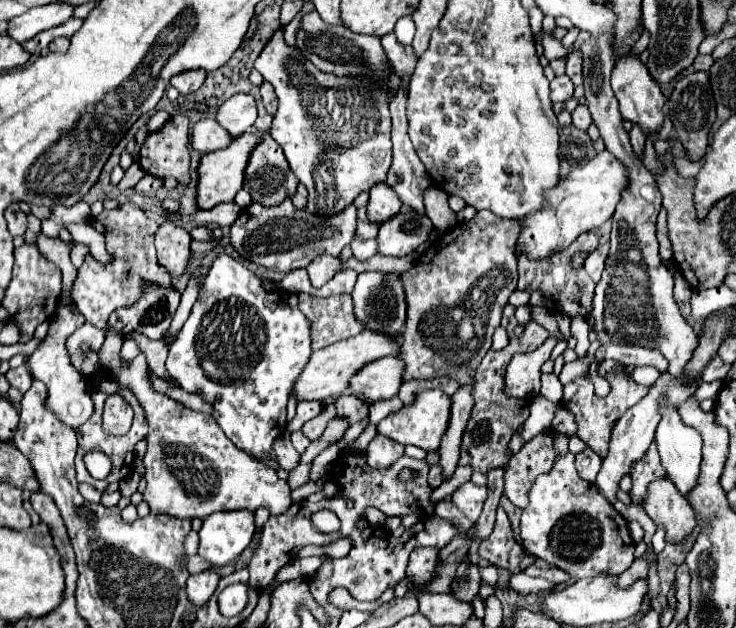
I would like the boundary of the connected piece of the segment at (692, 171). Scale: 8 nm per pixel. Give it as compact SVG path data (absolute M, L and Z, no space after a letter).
M675 156L675 168L677 168L677 172L681 174L681 176L695 176L699 170L701 170L701 166L705 164L705 158L701 158L701 160L697 160L697 162L689 162L689 160L685 160L685 158L677 158Z

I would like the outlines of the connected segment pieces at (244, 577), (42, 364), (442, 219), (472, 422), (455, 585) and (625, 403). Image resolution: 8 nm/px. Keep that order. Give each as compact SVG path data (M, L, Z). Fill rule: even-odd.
M241 568L241 570L233 572L231 576L225 576L225 580L223 580L223 588L231 586L231 584L235 584L235 582L247 584L247 582L249 582L249 570L247 570L247 568Z
M61 306L57 308L55 316L51 318L51 328L43 344L29 356L29 370L37 380L41 380L47 386L47 398L45 398L45 408L65 426L77 430L83 422L89 420L93 412L93 402L91 402L91 384L87 384L87 376L79 374L75 366L69 360L69 354L65 350L65 340L85 324L85 316L79 312L77 306Z
M427 188L425 192L425 210L439 234L447 232L447 228L453 228L457 222L457 214L449 208L447 198L449 194L439 188Z
M505 306L503 318L501 318L503 328L509 330L509 344L499 352L495 352L495 350L487 352L487 356L483 358L483 366L479 366L477 382L473 388L475 406L473 406L471 418L467 422L463 438L461 438L459 466L471 466L473 472L481 472L481 474L489 474L491 470L505 468L509 464L509 460L513 456L509 452L509 440L511 440L513 432L529 418L529 398L509 398L505 394L505 370L515 354L533 352L549 336L549 332L533 320L525 324L525 330L521 336L515 336L513 330L517 328L519 322L515 320L513 312L515 312L513 306Z
M469 564L465 578L453 578L453 582L451 582L451 592L449 592L449 594L455 596L457 600L471 602L473 596L479 592L479 584L481 584L479 564Z
M585 374L577 380L573 380L571 384L565 386L565 394L563 394L563 404L573 412L575 422L577 422L577 436L589 444L589 448L593 452L597 452L601 458L605 458L607 448L609 448L609 436L611 436L611 428L615 426L615 420L619 420L619 416L623 416L623 412L627 408L631 408L633 404L637 404L647 392L649 388L635 384L633 380L629 380L625 374L611 374L607 376L609 384L611 384L611 392L607 398L597 398L593 394L593 384L591 384L591 376Z

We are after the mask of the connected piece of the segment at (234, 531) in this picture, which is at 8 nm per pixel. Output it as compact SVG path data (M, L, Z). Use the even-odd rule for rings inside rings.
M215 512L203 520L197 554L221 568L233 562L253 540L255 524L251 512Z

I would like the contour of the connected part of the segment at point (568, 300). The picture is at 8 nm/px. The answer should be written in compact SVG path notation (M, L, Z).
M583 232L577 236L577 240L551 256L533 260L527 254L519 256L519 290L525 290L531 294L531 304L541 306L551 314L567 314L569 318L573 316L583 316L587 318L591 312L591 300L593 300L593 290L595 282L589 278L585 268L573 268L571 258L577 252L593 252L599 246L599 238L593 232Z

